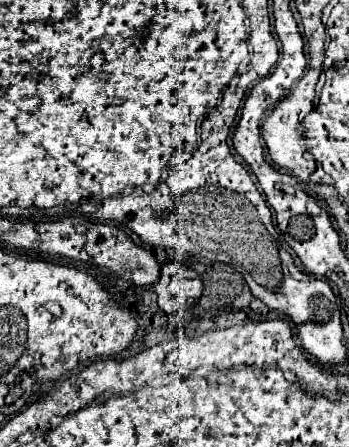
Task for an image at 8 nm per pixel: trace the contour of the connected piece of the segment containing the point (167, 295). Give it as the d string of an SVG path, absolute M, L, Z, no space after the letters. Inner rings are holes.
M177 261L167 263L161 269L161 279L155 285L157 305L166 314L183 314L183 311L199 301L201 291L201 277Z

